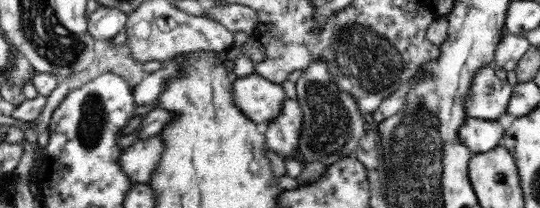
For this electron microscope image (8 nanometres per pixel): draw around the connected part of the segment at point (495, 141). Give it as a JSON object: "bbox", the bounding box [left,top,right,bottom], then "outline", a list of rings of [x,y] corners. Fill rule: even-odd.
{"bbox":[459,117,505,153],"outline":[[[467,117],[459,127],[459,138],[471,153],[485,153],[495,149],[504,135],[505,129],[498,121]]]}

